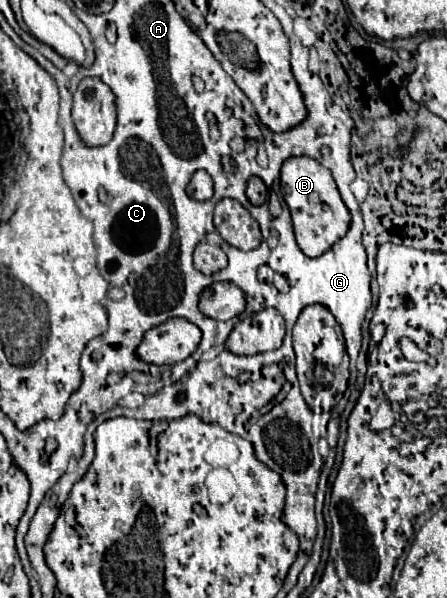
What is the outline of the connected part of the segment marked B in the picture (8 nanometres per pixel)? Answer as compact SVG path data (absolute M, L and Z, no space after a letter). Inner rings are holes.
M306 156L288 158L282 166L280 180L282 180L284 200L286 200L286 204L290 208L290 214L292 214L294 234L296 234L296 242L298 242L300 250L310 258L322 256L350 228L350 212L340 198L338 186L334 182L330 170L324 168L320 162L316 162L312 158L306 158ZM322 204L326 204L328 208L324 210Z

